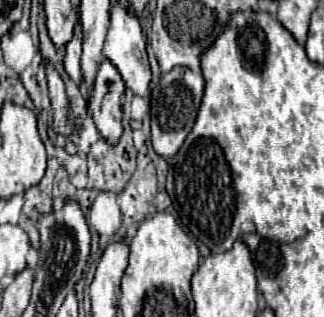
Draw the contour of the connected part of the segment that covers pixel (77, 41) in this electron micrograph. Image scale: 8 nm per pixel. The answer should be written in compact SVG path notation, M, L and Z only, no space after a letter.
M79 22L75 24L73 30L73 38L67 42L65 46L65 58L63 58L63 66L65 72L69 74L69 78L73 82L81 82L81 68L79 68L79 60L81 60L81 26Z

